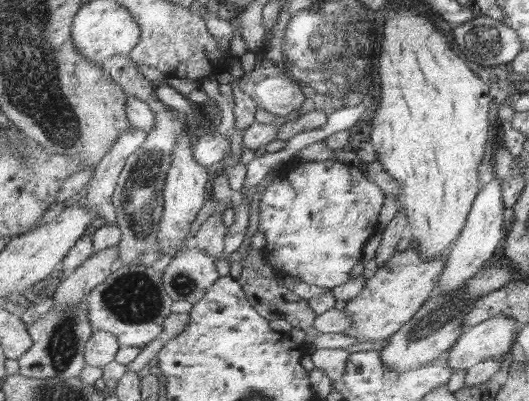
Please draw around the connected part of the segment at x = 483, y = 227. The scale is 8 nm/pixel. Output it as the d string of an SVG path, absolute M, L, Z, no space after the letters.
M494 177L490 182L481 187L478 197L476 197L472 211L468 215L468 223L464 226L460 237L455 241L449 251L449 259L446 269L442 271L442 277L436 288L440 294L450 294L466 286L468 279L474 274L478 274L489 259L494 258L494 254L502 248L504 242L504 211L506 206L503 202L502 179Z

